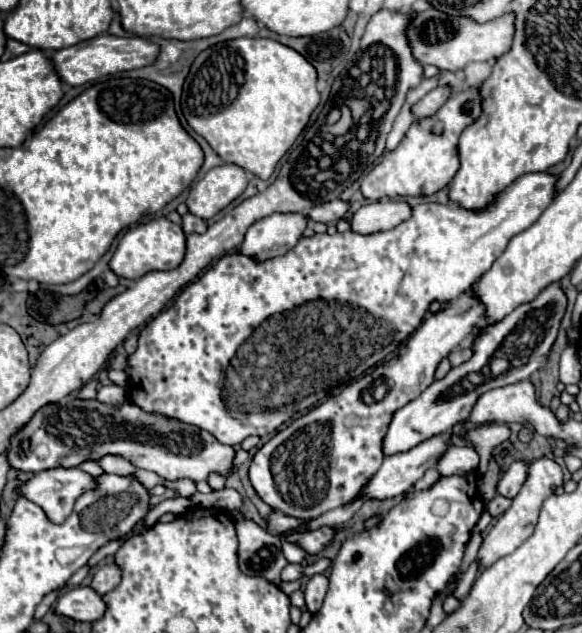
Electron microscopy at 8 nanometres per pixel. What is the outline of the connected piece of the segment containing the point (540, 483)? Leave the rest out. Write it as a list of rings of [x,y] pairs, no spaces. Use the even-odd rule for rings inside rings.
[[[537,459],[529,465],[529,477],[523,483],[521,491],[517,493],[517,497],[513,499],[513,505],[503,513],[503,517],[497,519],[497,523],[493,525],[493,529],[487,533],[487,537],[483,539],[479,553],[477,553],[477,565],[487,569],[491,567],[497,559],[513,553],[523,541],[527,541],[527,537],[531,537],[531,533],[535,531],[537,519],[539,519],[539,511],[543,501],[553,495],[553,491],[557,487],[563,485],[563,477],[561,477],[561,467],[553,461],[553,459]]]

